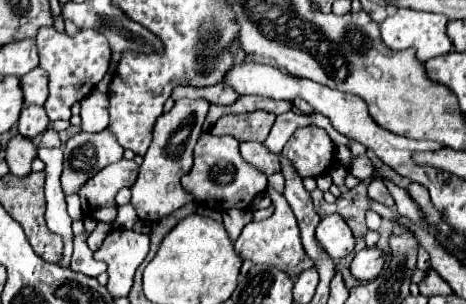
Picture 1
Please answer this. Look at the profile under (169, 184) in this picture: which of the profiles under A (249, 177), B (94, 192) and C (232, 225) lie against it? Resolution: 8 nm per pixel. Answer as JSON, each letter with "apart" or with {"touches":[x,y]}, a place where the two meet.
{"A":{"touches":[190,169]},"B":{"touches":[136,176]},"C":"apart"}

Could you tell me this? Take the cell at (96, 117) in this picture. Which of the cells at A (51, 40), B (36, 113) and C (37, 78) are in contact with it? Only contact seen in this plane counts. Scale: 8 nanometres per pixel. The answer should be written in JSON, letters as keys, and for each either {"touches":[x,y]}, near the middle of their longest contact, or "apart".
{"A":{"touches":[87,95]},"B":"apart","C":"apart"}

